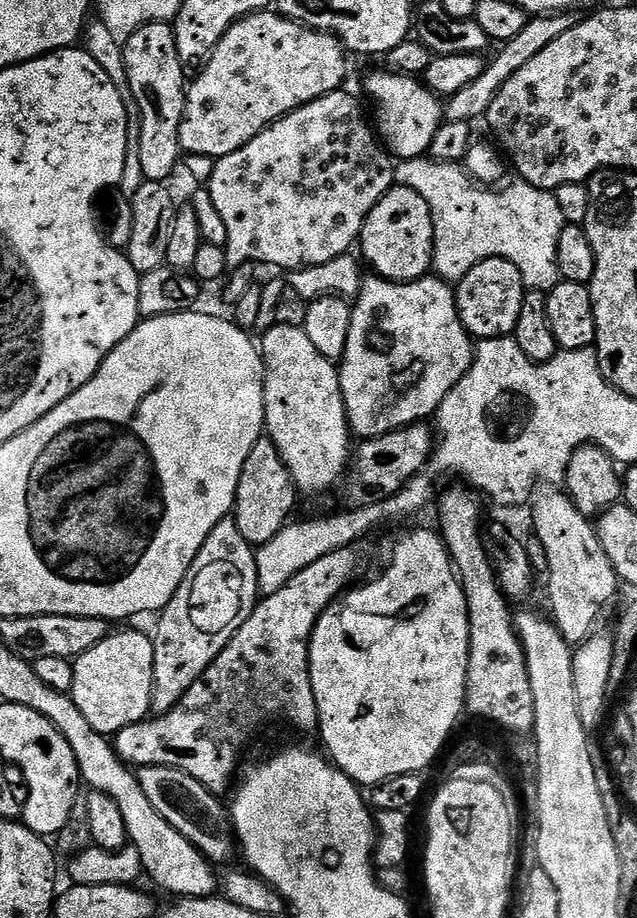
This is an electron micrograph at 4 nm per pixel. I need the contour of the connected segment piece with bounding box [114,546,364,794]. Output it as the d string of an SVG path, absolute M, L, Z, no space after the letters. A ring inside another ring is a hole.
M360 546L334 550L332 554L326 554L324 558L318 558L318 562L306 566L306 570L294 574L294 578L290 578L290 582L286 582L282 590L264 596L257 603L250 618L246 618L244 625L222 650L222 654L218 654L218 658L210 662L198 682L194 682L194 686L190 686L190 690L182 694L182 698L169 712L159 713L155 718L145 718L139 724L131 724L115 732L117 754L123 758L125 764L137 769L146 766L177 768L190 774L190 778L202 782L206 790L224 794L229 791L237 775L240 751L263 724L272 724L277 720L278 723L289 724L300 732L315 733L320 715L314 698L314 686L310 682L308 647L312 645L312 631L316 629L321 614L361 579L359 576L363 568L364 552Z

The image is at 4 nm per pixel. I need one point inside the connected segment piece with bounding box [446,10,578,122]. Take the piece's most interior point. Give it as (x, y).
(473, 101)

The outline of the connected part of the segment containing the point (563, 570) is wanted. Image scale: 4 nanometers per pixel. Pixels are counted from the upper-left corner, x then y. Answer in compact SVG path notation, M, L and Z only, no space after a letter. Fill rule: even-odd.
M563 491L549 492L552 492L549 496L541 495L531 505L532 528L536 531L533 532L535 539L540 540L546 549L551 619L569 644L579 646L597 631L596 623L600 615L611 606L616 596L618 577L610 566L610 558L606 558L602 550L602 542L598 542L593 521L582 515L578 506L574 506L574 502Z

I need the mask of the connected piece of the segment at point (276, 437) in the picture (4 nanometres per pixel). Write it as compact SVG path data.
M277 322L263 333L262 355L264 357L264 426L266 435L278 446L288 473L292 475L297 489L304 492L324 492L332 483L345 475L350 463L350 429L344 399L340 393L340 374L337 365L322 358L314 342L306 338L303 327Z

